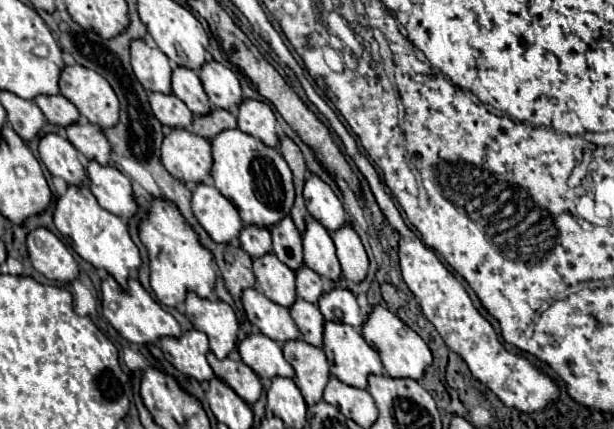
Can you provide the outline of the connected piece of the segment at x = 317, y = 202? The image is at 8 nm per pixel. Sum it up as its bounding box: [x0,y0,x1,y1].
[303,175,347,233]

